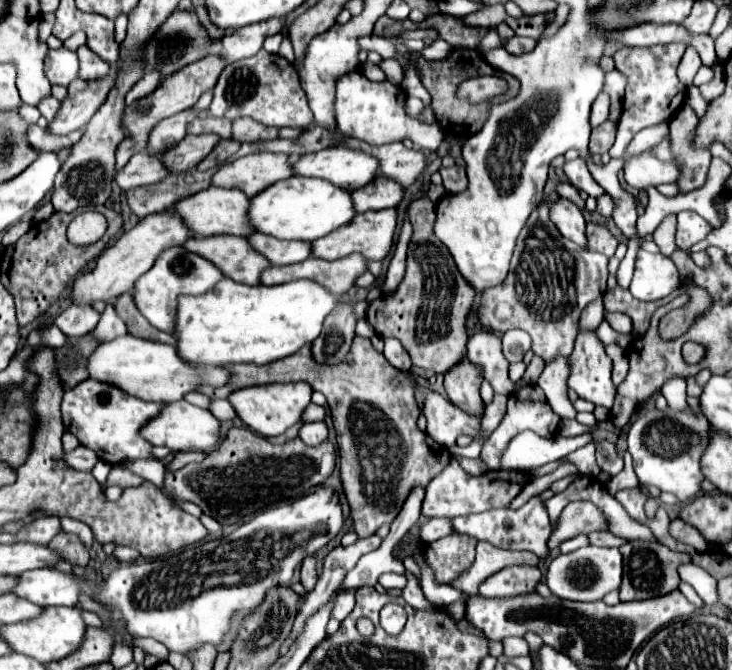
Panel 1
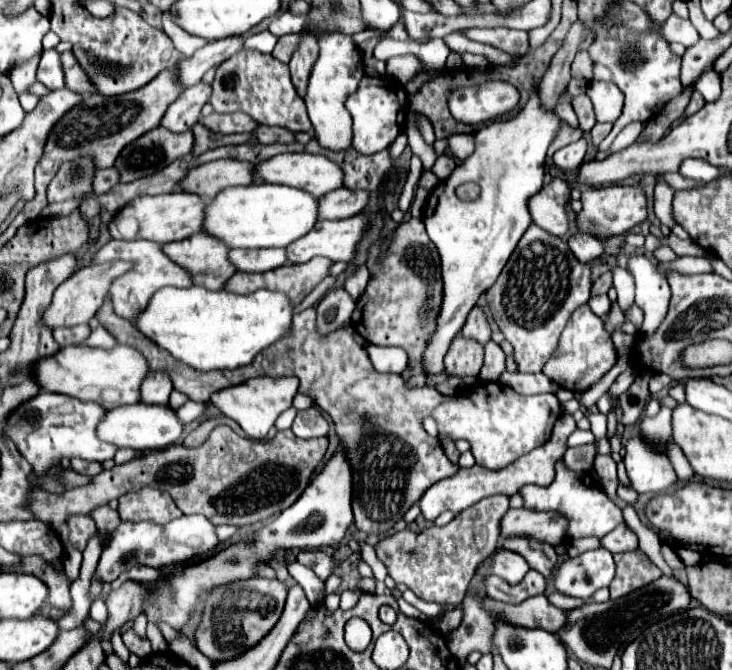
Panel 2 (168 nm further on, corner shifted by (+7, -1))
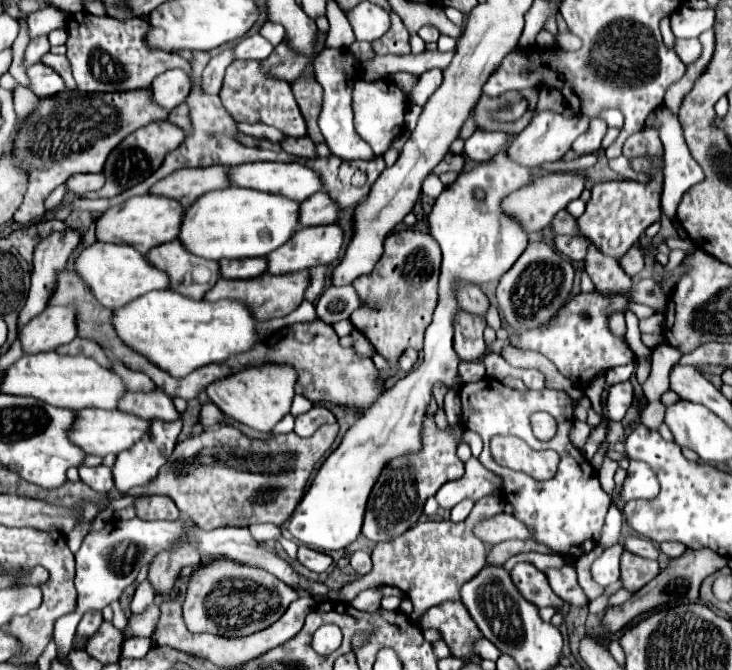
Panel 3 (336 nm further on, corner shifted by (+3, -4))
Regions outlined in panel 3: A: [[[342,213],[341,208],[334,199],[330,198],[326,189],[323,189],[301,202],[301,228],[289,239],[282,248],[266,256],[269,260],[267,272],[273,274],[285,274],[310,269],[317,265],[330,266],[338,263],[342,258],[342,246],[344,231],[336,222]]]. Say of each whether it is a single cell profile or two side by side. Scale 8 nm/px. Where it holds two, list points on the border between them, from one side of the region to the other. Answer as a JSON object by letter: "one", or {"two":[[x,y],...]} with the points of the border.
{"A":{"two":[[335,223],[318,225],[302,227]]}}

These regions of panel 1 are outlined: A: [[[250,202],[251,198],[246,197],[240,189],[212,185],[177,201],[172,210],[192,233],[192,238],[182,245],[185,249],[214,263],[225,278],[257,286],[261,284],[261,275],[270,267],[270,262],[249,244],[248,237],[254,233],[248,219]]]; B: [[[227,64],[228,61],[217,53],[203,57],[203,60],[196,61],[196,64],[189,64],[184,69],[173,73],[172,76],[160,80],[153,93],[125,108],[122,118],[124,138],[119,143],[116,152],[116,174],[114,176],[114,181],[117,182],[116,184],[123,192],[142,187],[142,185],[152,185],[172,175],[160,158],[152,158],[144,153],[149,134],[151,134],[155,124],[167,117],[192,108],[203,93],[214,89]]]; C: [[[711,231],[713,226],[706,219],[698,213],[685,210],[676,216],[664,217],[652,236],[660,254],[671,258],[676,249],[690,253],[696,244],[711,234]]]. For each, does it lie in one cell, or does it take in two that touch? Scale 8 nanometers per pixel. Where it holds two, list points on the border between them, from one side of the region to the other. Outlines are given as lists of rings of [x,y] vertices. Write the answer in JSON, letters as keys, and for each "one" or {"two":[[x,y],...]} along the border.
{"A":{"two":[[192,236],[235,234],[247,238]]},"B":{"two":[[143,152],[136,152],[116,172]]},"C":{"two":[[676,216],[674,235],[675,244],[678,248]]}}

